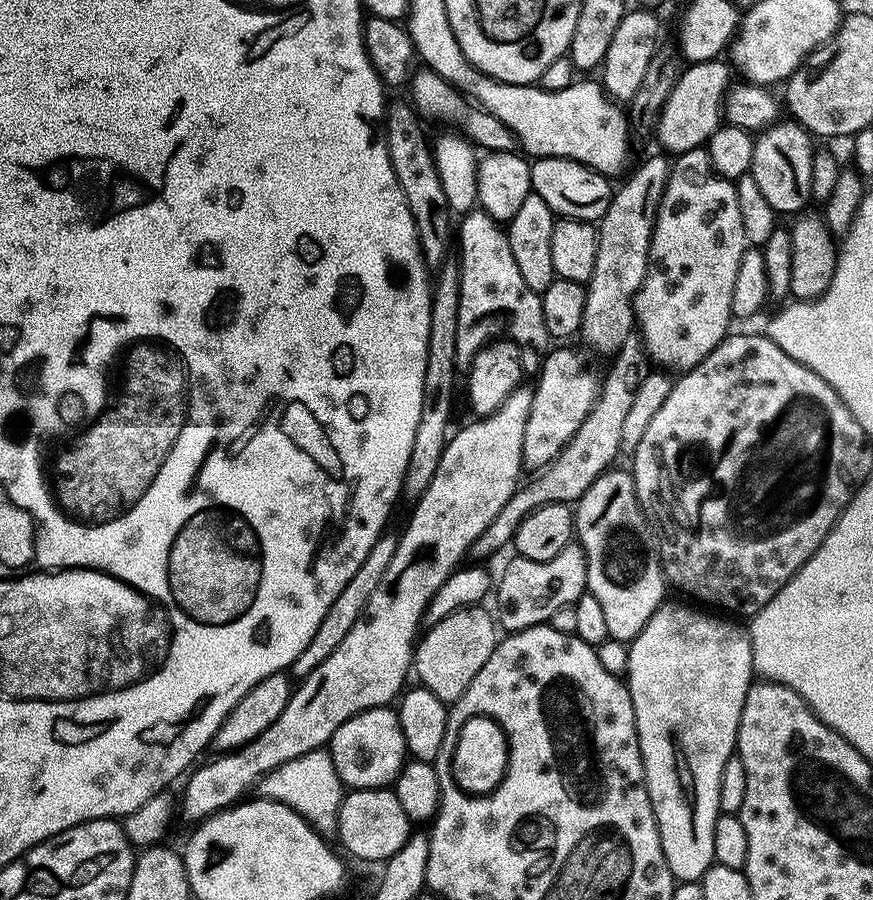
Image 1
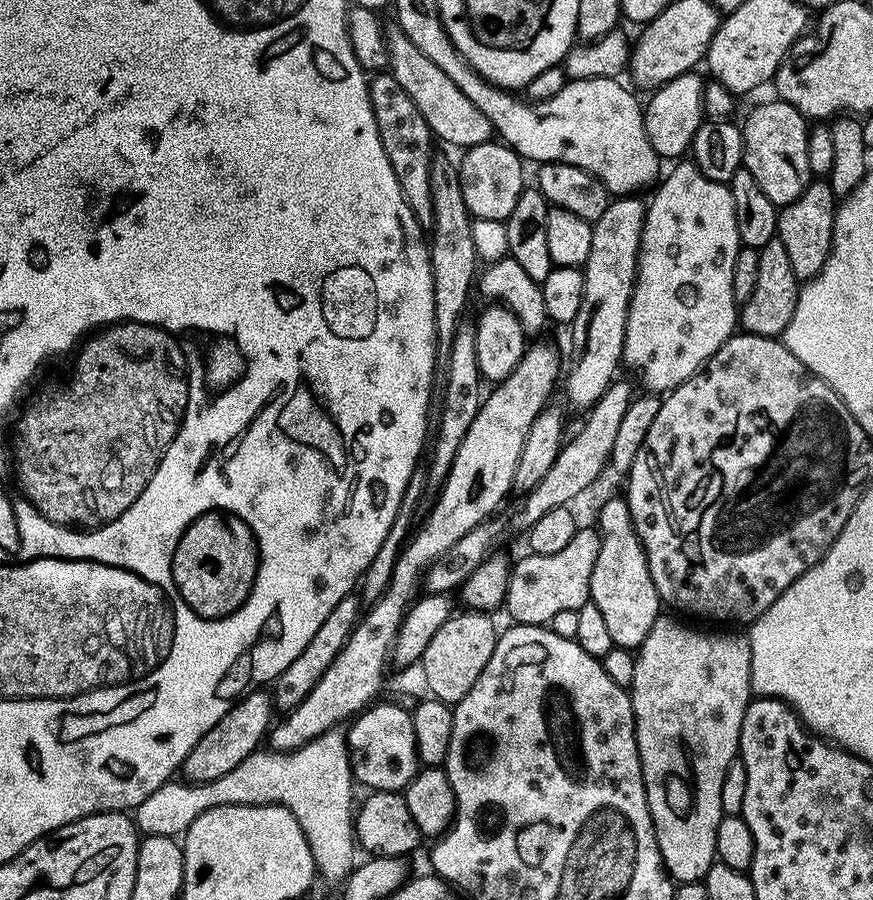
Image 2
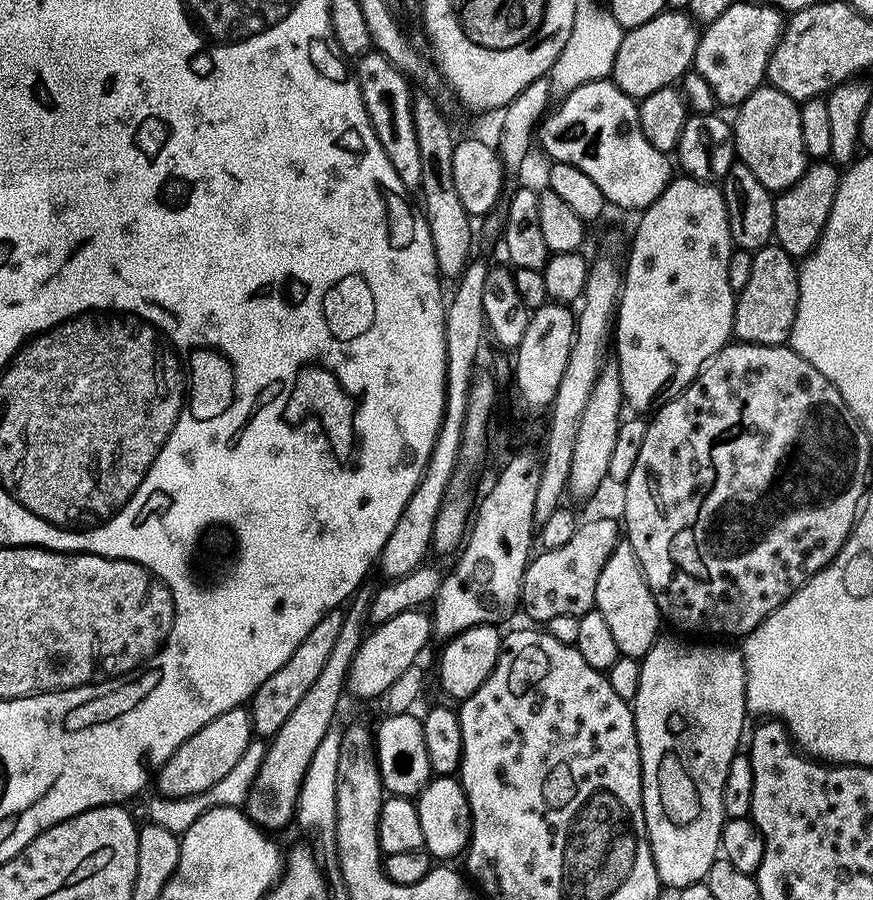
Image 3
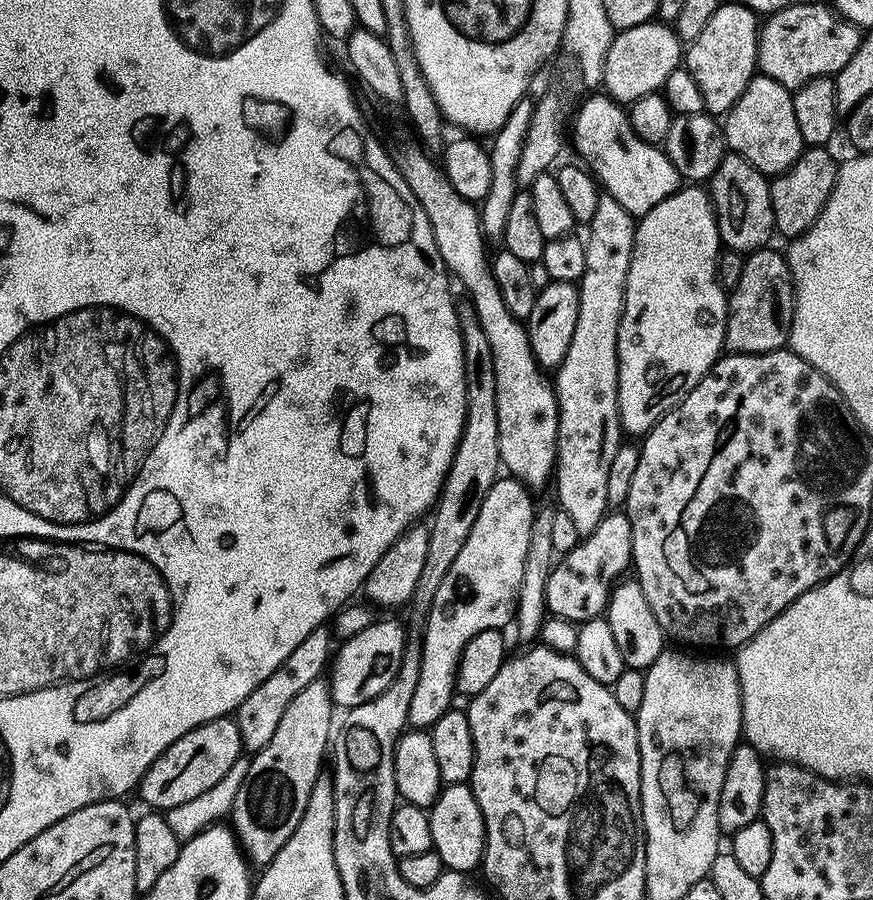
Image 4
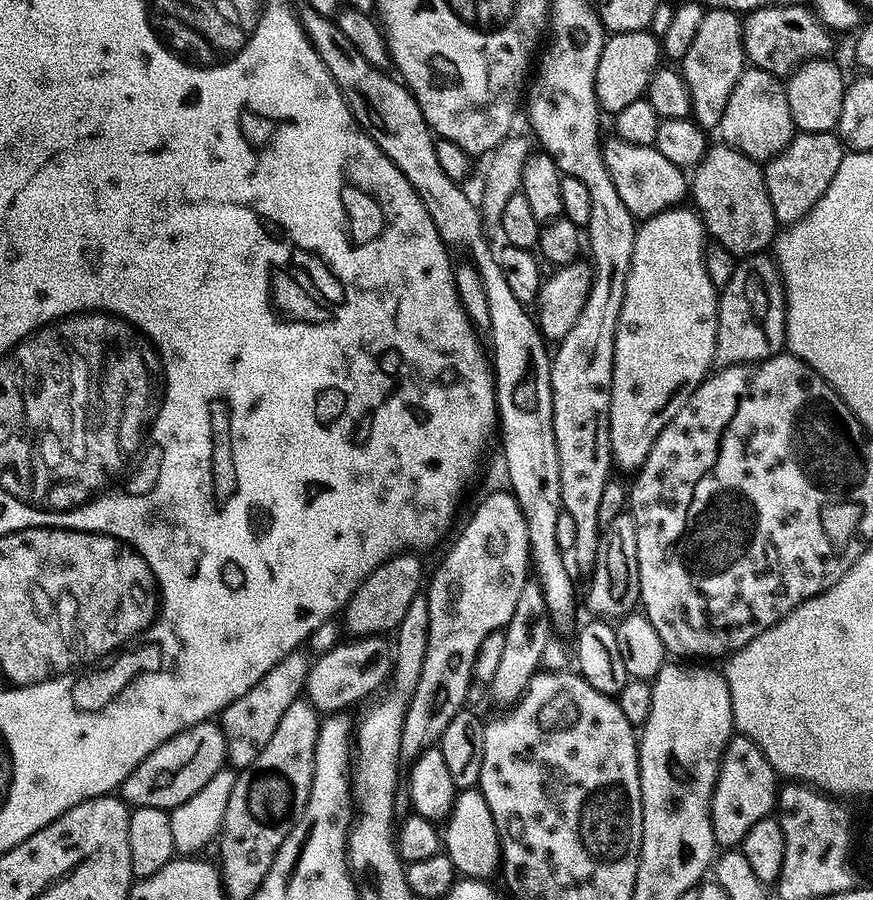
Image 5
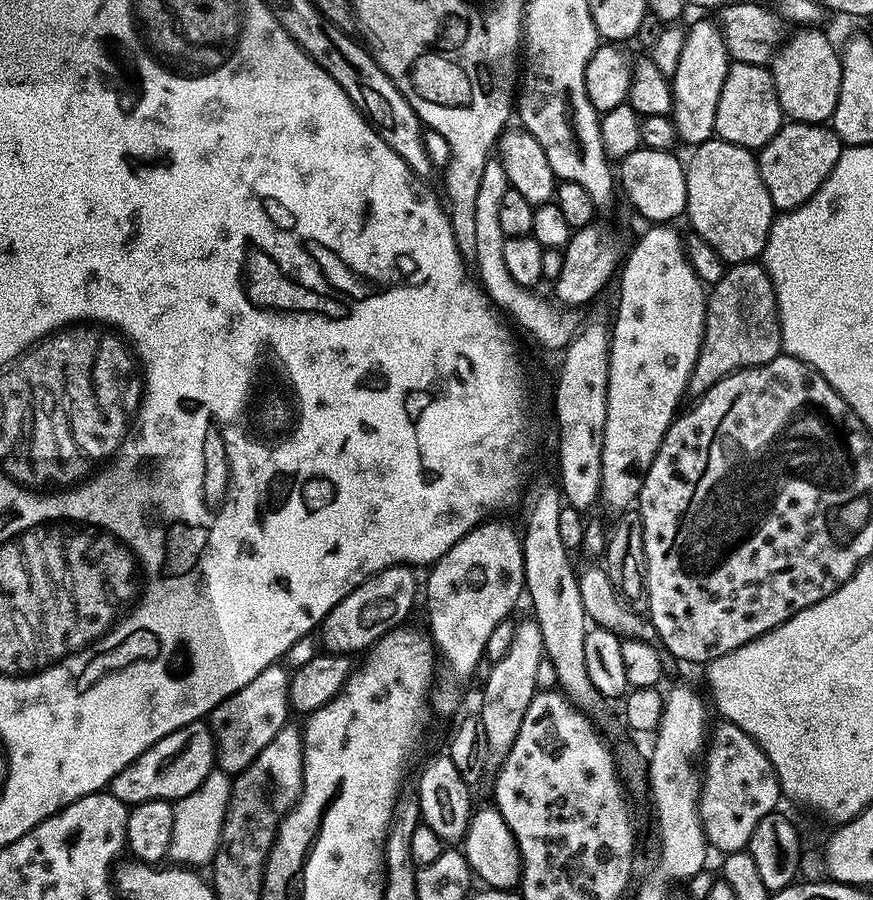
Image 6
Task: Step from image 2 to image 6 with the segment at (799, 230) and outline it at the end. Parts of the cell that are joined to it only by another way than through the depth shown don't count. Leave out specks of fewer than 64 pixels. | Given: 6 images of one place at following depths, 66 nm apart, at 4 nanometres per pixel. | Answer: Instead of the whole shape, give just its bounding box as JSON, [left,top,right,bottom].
[759,123,846,213]

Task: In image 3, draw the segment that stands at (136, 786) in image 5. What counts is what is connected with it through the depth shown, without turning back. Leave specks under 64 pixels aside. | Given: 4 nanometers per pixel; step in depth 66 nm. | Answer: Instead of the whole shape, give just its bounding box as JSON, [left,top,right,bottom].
[158,706,252,800]

